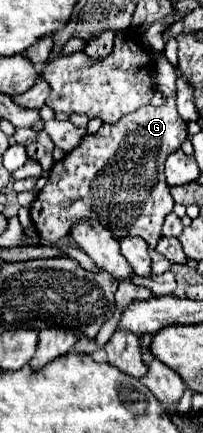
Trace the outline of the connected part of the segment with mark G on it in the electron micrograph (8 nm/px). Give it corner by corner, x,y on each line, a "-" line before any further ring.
168,97
162,107
142,107
118,123
102,125
98,133
88,135
80,147
52,165
48,183
38,191
38,197
30,207
30,217
40,239
54,245
68,235
72,223
92,219
102,227
108,227
114,237
142,237
154,255
164,217
174,207
164,175
164,161
170,153
180,149
186,137
186,121
182,131
176,97

